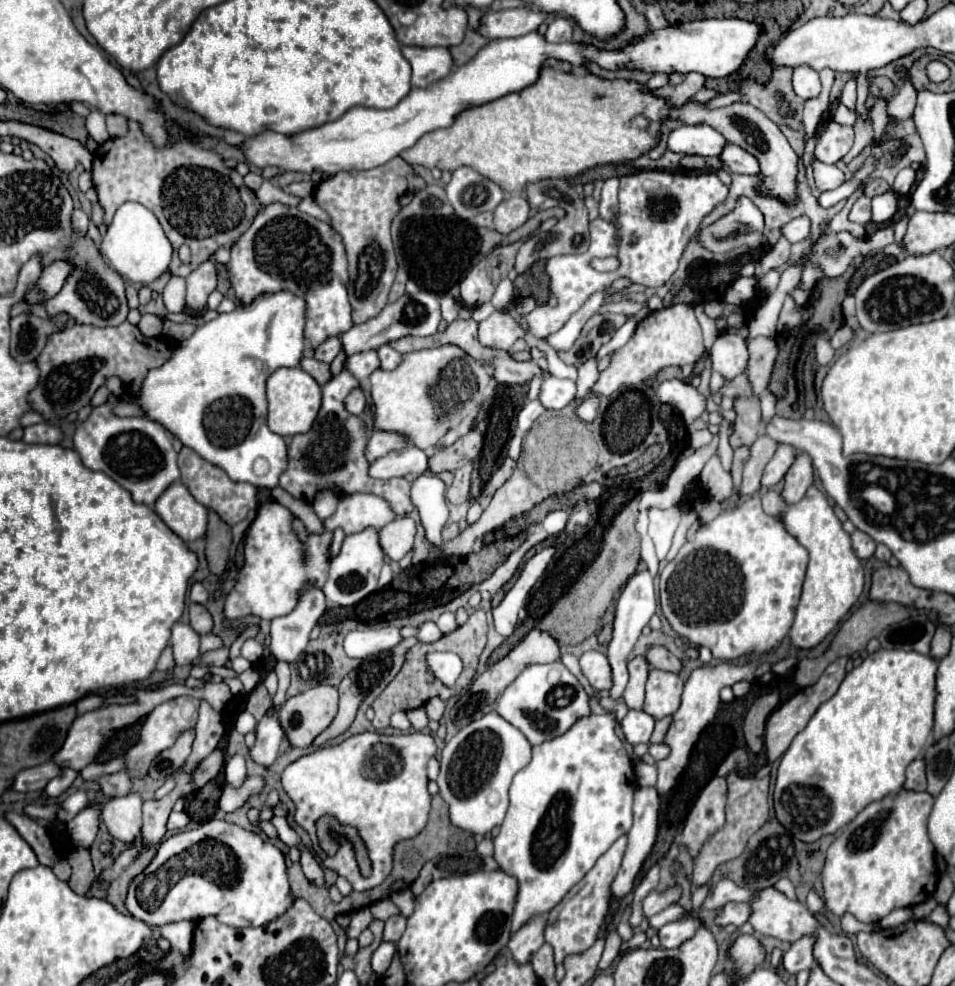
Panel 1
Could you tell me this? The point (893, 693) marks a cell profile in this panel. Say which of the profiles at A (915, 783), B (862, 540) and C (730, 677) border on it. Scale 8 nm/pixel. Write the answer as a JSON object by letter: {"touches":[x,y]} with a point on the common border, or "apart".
{"A":{"touches":[907,767]},"B":"apart","C":"apart"}

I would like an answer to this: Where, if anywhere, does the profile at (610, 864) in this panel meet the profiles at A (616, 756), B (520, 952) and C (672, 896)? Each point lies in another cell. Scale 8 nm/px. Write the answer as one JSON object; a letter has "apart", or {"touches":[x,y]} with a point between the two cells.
{"A":{"touches":[587,871]},"B":{"touches":[544,929]},"C":"apart"}

